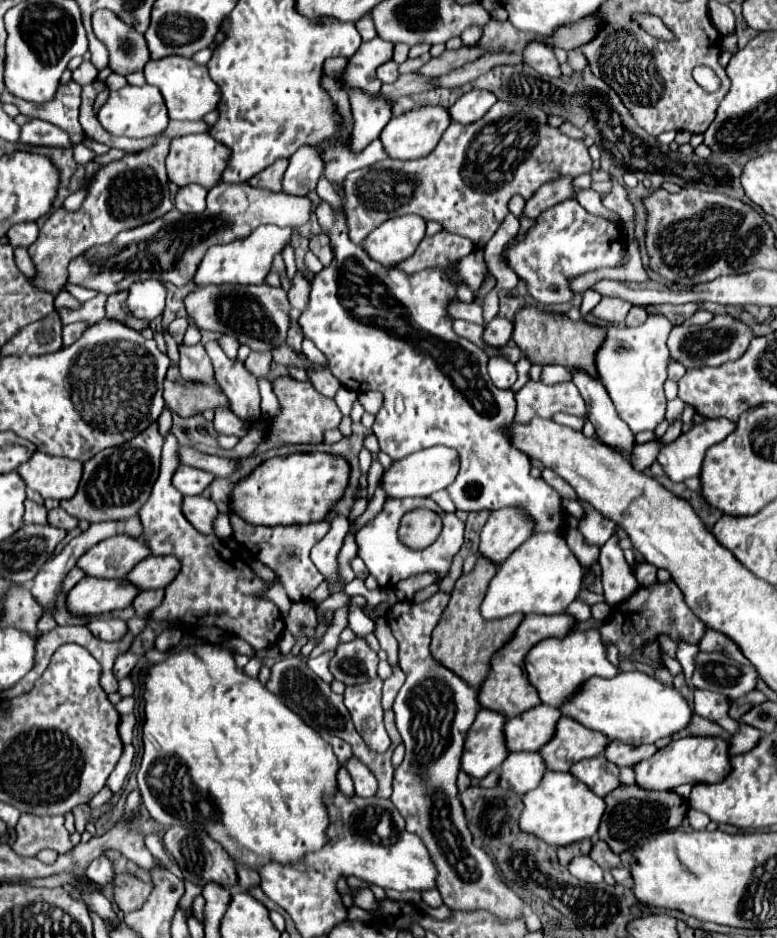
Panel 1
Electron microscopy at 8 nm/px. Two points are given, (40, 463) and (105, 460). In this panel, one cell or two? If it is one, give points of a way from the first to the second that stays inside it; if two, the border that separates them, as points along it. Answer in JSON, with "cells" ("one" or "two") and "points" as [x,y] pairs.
{"cells":"two","points":[[60,502],[62,499],[71,499],[77,493],[83,475],[83,462]]}

